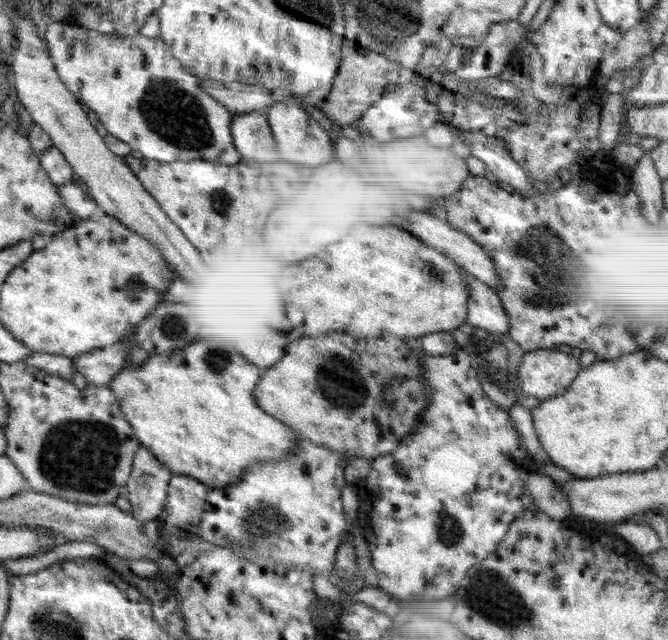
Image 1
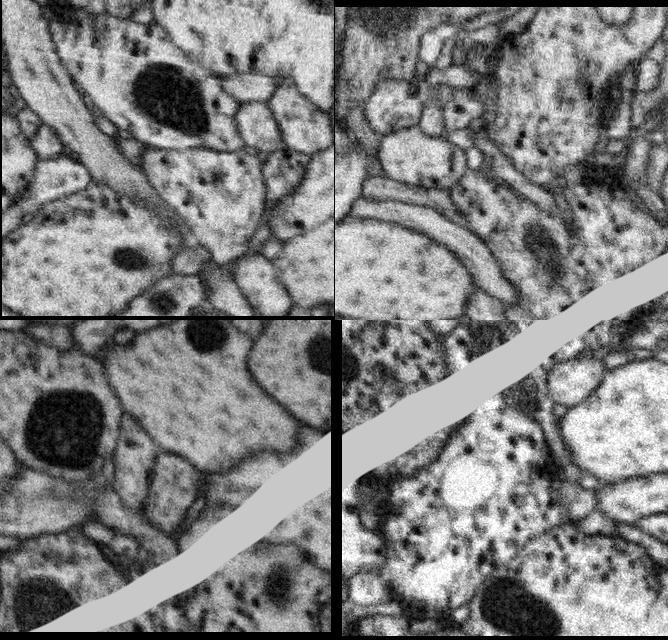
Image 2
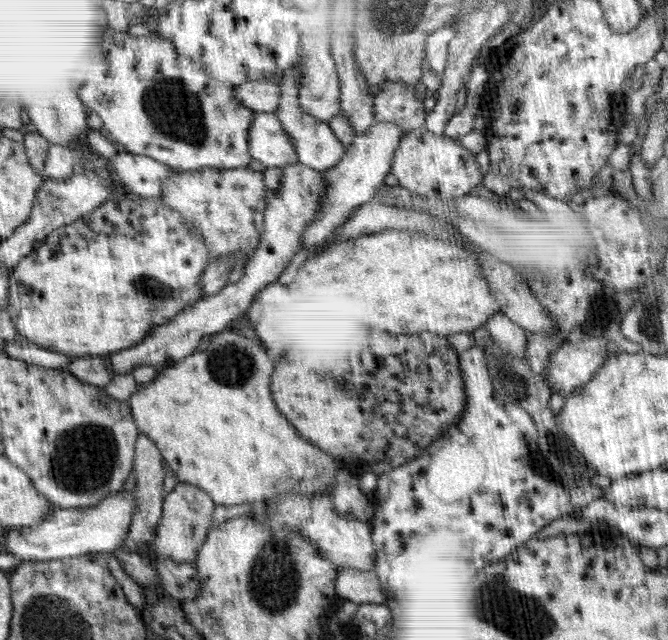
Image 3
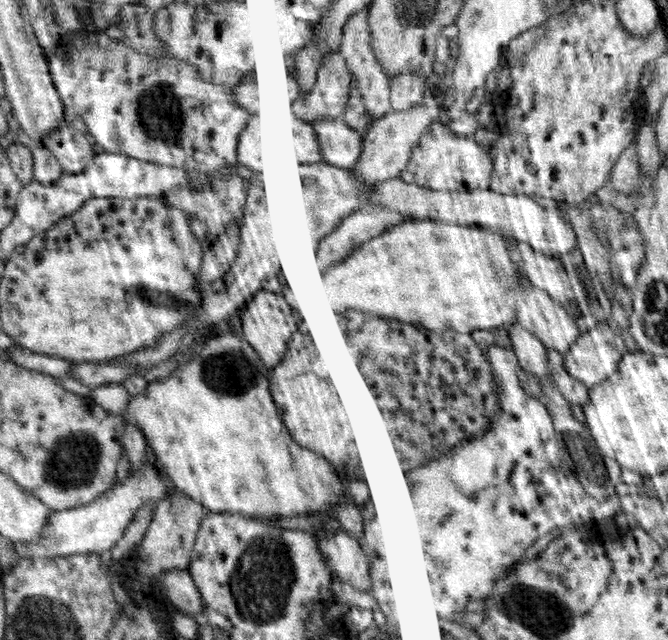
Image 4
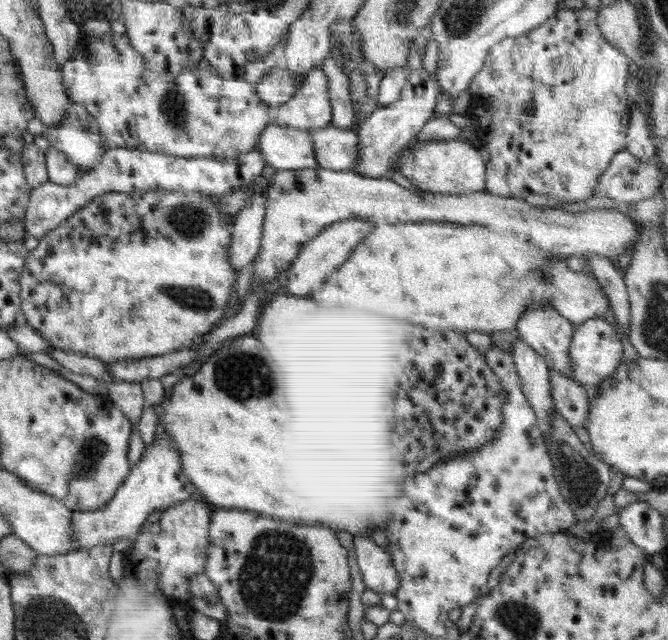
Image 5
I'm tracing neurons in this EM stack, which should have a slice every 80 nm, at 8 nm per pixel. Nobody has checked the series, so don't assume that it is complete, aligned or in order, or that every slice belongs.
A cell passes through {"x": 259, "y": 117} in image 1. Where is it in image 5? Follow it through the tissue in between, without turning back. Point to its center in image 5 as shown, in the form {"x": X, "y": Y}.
{"x": 282, "y": 148}

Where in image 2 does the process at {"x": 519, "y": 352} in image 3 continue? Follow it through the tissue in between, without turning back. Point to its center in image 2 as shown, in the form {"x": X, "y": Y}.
{"x": 485, "y": 311}

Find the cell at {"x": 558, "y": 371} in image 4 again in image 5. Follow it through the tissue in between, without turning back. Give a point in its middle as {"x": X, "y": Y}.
{"x": 570, "y": 399}

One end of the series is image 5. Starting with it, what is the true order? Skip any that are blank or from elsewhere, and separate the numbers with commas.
5, 4, 3, 2, 1

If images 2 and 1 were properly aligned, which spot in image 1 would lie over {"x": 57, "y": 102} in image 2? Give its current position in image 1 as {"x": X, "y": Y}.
{"x": 65, "y": 122}

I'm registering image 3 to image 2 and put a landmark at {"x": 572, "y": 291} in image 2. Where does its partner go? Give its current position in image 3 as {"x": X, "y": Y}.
{"x": 580, "y": 298}

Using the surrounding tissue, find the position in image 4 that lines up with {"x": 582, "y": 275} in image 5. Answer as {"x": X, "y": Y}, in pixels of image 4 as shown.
{"x": 585, "y": 274}

